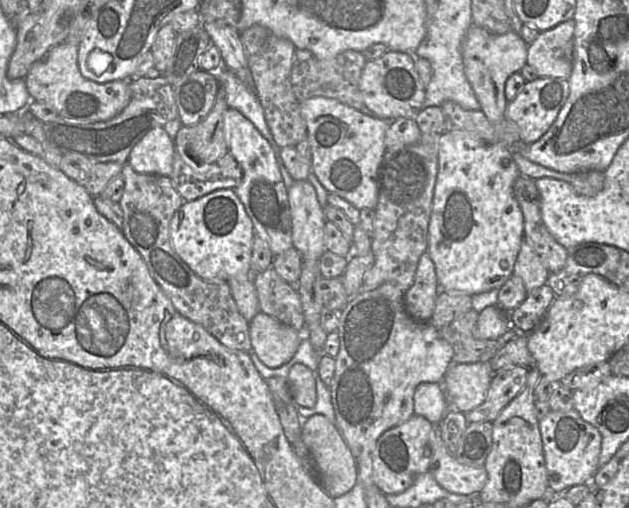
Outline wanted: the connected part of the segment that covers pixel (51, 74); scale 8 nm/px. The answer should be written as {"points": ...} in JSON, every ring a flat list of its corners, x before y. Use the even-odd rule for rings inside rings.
{"points":[[66,42,54,46,44,58,33,64,24,80,33,102,45,103,65,121,107,121,118,115,131,98,129,80,98,83,86,79,78,66,78,46]]}

